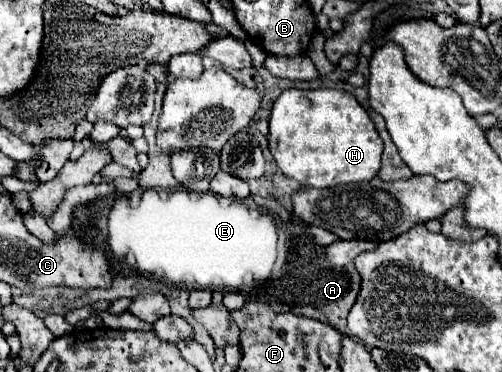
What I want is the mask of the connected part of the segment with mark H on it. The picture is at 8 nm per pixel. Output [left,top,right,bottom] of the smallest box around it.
[268,88,382,188]

